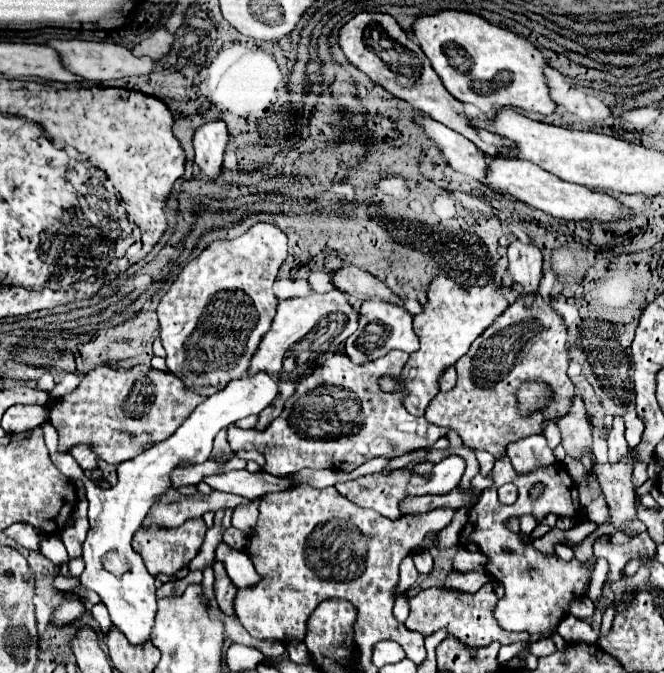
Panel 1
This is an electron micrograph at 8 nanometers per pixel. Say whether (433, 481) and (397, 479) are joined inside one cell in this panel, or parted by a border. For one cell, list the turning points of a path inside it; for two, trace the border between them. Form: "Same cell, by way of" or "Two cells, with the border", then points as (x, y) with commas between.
Two cells, with the border (408, 496), (407, 487), (409, 486), (410, 480), (414, 476), (423, 476), (428, 474), (428, 472), (432, 471), (432, 468), (434, 468), (435, 465)

